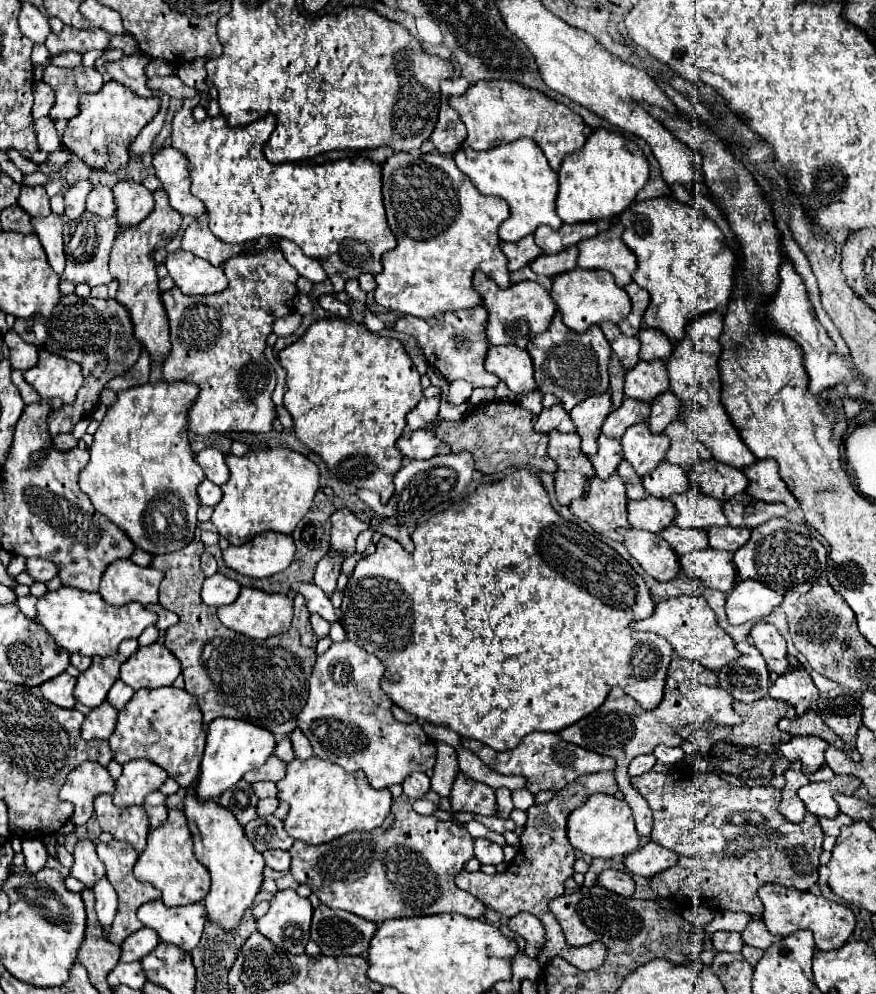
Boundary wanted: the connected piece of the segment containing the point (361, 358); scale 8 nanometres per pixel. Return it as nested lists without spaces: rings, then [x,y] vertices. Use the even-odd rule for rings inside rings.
[[[323,318],[313,322],[297,342],[283,348],[279,352],[279,362],[287,372],[287,392],[283,404],[293,416],[297,438],[323,458],[333,476],[355,488],[381,494],[381,502],[385,504],[395,492],[393,476],[403,464],[403,456],[395,448],[395,442],[403,434],[405,416],[423,398],[419,372],[403,342],[369,332],[357,322]]]

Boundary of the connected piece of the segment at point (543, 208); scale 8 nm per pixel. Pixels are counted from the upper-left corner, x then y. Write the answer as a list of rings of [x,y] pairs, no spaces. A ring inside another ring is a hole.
[[[527,138],[511,144],[503,144],[485,152],[471,150],[469,146],[461,146],[453,160],[457,168],[473,182],[473,186],[487,196],[499,196],[511,206],[511,216],[501,224],[499,238],[505,242],[517,242],[537,230],[537,226],[547,224],[551,228],[559,228],[563,220],[555,212],[555,198],[559,192],[557,172],[551,170],[543,150]]]

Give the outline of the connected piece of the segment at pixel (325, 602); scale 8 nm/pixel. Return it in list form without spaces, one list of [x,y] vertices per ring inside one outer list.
[[[301,582],[301,584],[295,584],[295,586],[293,586],[293,592],[299,592],[299,594],[305,596],[305,600],[307,600],[307,608],[309,608],[311,612],[321,614],[329,624],[337,622],[335,608],[333,608],[331,600],[323,594],[323,590],[319,590],[319,586]]]

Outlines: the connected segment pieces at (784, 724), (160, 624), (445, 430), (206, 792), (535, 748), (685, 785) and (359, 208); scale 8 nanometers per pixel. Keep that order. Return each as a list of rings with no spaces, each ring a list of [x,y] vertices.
[[[807,710],[807,714],[797,716],[793,720],[789,720],[789,718],[779,720],[779,728],[785,730],[785,732],[789,732],[791,736],[813,734],[813,736],[819,736],[819,738],[827,740],[835,748],[843,748],[843,740],[839,736],[831,734],[831,730],[827,730],[827,726],[823,726],[823,720],[813,710]]]
[[[151,604],[149,608],[159,614],[159,620],[157,620],[157,624],[155,624],[159,630],[167,630],[167,628],[171,628],[173,624],[179,622],[179,616],[177,616],[175,612],[169,612],[169,610],[163,608],[161,604]]]
[[[489,402],[473,408],[473,412],[459,422],[441,422],[435,430],[437,438],[447,442],[453,452],[471,452],[475,468],[483,474],[497,474],[507,468],[533,468],[543,472],[557,472],[557,464],[547,454],[547,434],[535,432],[535,414],[515,402]]]
[[[215,718],[207,728],[207,746],[201,760],[197,796],[203,800],[217,798],[223,790],[237,784],[245,772],[263,766],[263,762],[273,754],[275,746],[275,734],[263,730],[261,726],[251,726],[249,722],[239,722],[233,718]]]
[[[531,732],[521,740],[521,744],[517,748],[505,750],[505,752],[497,752],[497,750],[489,748],[487,744],[471,740],[471,738],[463,738],[463,746],[469,748],[471,752],[475,752],[483,760],[483,764],[487,764],[491,770],[495,770],[499,774],[525,776],[529,780],[527,790],[531,794],[537,794],[539,790],[547,790],[547,788],[561,790],[563,786],[567,786],[569,782],[573,782],[575,778],[579,778],[583,774],[615,770],[615,760],[613,758],[589,752],[589,750],[585,750],[577,744],[567,744],[565,740],[561,740],[553,732]]]
[[[675,770],[667,774],[647,772],[643,776],[631,778],[631,784],[641,792],[653,810],[653,832],[651,840],[661,846],[671,848],[679,856],[679,864],[669,868],[655,878],[651,878],[653,892],[659,898],[677,900],[677,902],[695,902],[719,910],[761,914],[763,904],[757,898],[757,890],[767,882],[777,882],[781,886],[791,886],[795,890],[807,892],[819,876],[819,854],[823,852],[823,830],[819,818],[805,814],[805,820],[799,824],[789,822],[777,808],[781,800],[781,790],[773,786],[729,786],[713,772],[695,772],[695,770]]]
[[[185,100],[183,108],[175,114],[171,146],[181,150],[189,162],[187,168],[193,182],[191,194],[207,206],[211,232],[229,244],[243,244],[261,236],[291,240],[307,256],[321,262],[329,274],[329,280],[333,282],[335,292],[343,292],[345,282],[363,272],[379,274],[381,256],[397,246],[383,208],[381,164],[369,158],[343,158],[325,164],[271,164],[263,154],[263,146],[269,140],[275,122],[277,120],[273,114],[267,114],[265,118],[259,118],[247,126],[229,126],[223,114],[215,118],[207,116],[203,122],[197,122],[193,118],[193,102],[189,100]]]

